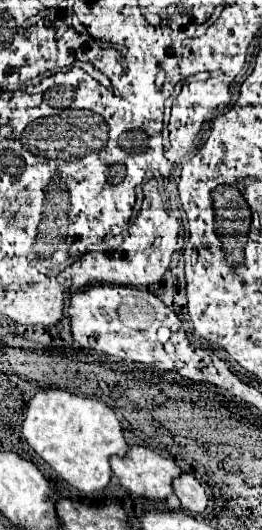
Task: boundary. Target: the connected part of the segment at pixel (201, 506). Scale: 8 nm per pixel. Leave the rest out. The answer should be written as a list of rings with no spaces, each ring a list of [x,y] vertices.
[[[182,474],[174,480],[174,494],[180,498],[182,508],[190,514],[202,514],[206,510],[206,492],[192,474]]]

